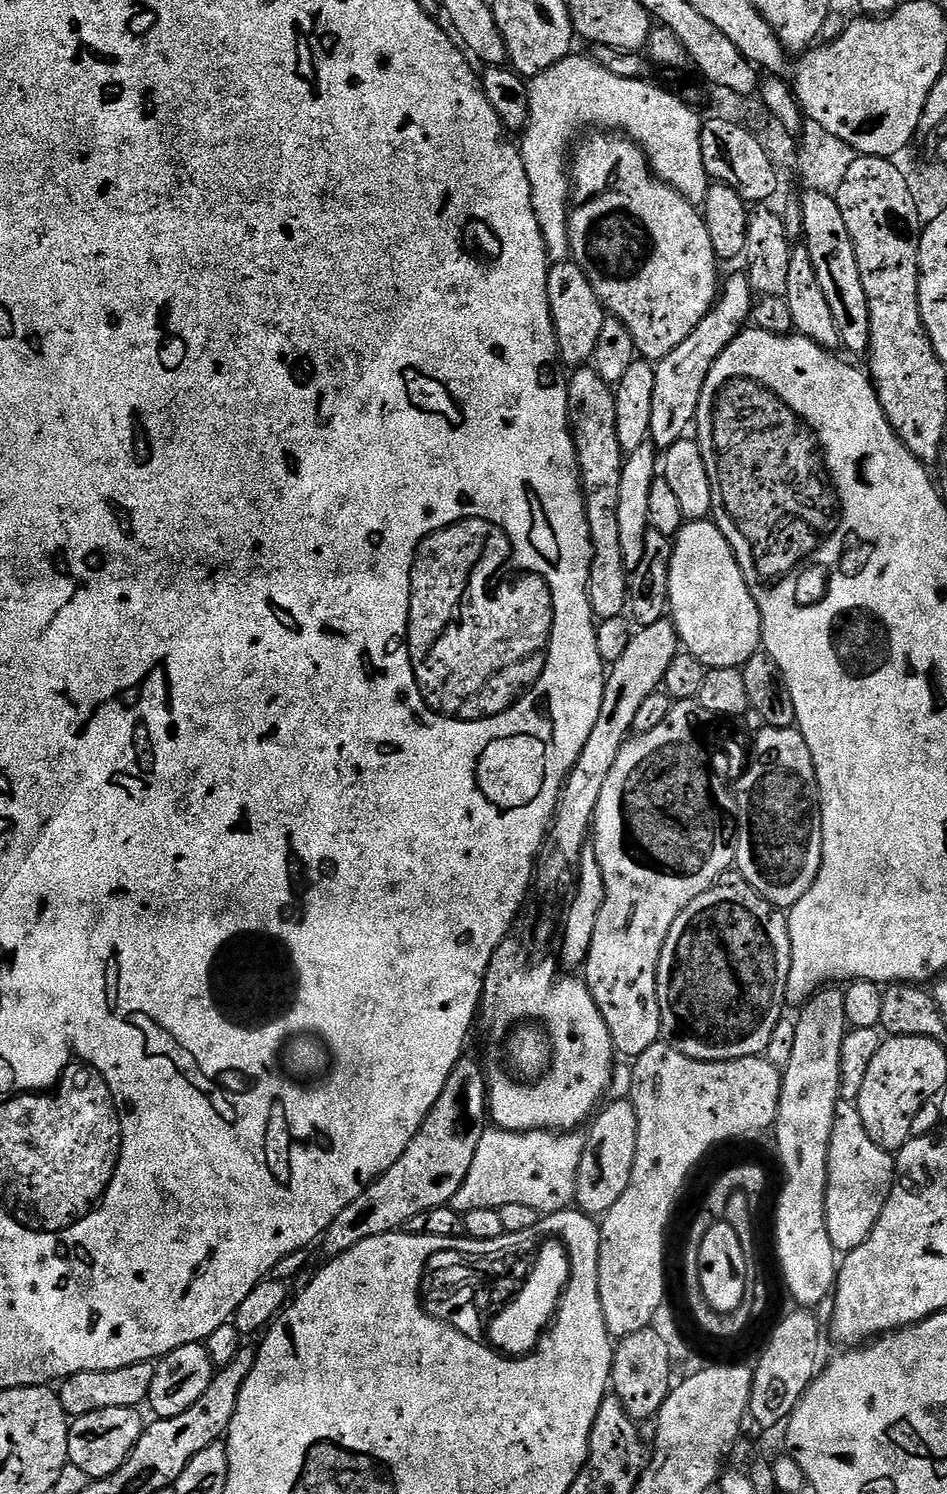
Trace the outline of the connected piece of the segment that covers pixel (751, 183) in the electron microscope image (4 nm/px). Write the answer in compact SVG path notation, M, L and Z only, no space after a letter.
M717 118L705 119L700 129L702 138L702 162L706 166L709 177L715 183L725 184L734 190L745 202L760 206L780 188L780 180L776 177L778 168L768 156L766 149L760 144L760 137L734 122L726 122Z

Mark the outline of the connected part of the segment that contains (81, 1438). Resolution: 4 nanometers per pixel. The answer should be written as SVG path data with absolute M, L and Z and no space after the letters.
M135 1408L118 1410L94 1410L94 1414L75 1417L68 1430L68 1458L78 1470L90 1478L99 1478L114 1474L126 1462L134 1450L138 1438L142 1438L146 1420Z

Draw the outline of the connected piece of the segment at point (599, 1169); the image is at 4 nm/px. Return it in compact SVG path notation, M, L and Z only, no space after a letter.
M631 1099L612 1100L595 1113L591 1124L592 1129L587 1129L586 1132L582 1162L578 1166L575 1203L579 1211L600 1218L610 1210L610 1206L614 1206L614 1202L618 1202L618 1198L622 1198L626 1186L630 1186L630 1170L634 1170L634 1150L638 1146L638 1114L634 1114Z

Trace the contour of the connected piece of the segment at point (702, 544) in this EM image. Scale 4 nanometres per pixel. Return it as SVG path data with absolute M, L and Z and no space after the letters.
M711 519L685 523L674 537L668 606L671 622L680 636L683 651L694 654L694 658L698 658L698 662L702 662L707 669L743 669L744 663L754 653L761 651L760 608L750 594L744 572L740 569L730 542L726 542L722 530Z

